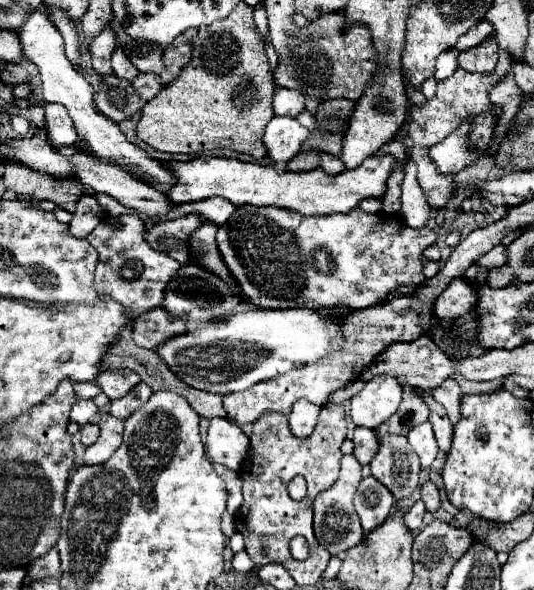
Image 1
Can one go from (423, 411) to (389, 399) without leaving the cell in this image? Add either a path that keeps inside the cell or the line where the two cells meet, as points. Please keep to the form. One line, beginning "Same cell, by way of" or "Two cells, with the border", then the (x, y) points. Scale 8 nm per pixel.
Two cells, with the border (374, 429), (384, 424), (395, 414), (401, 403), (402, 393), (405, 388)

